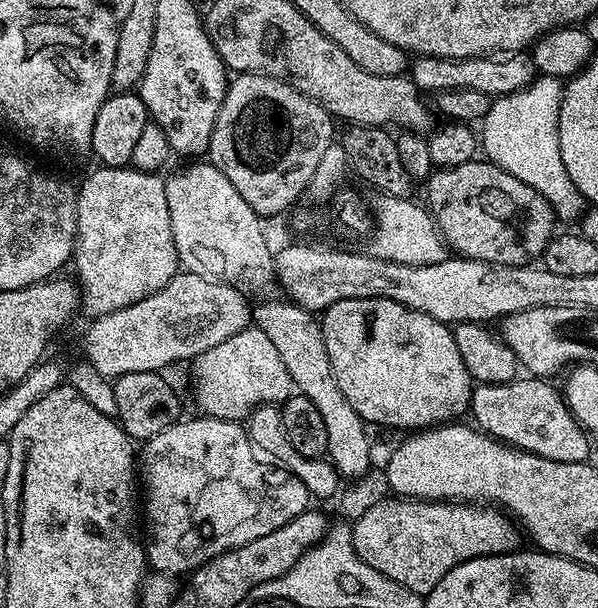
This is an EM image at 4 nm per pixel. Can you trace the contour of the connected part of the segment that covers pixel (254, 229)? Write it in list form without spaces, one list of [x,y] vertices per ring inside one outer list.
[[[190,162],[187,168],[178,168],[165,177],[168,194],[168,214],[172,218],[172,238],[176,242],[179,265],[192,274],[200,274],[209,280],[220,280],[235,285],[247,293],[266,292],[275,287],[274,252],[266,241],[262,229],[263,217],[258,216],[248,203],[244,202],[236,187],[209,162]]]

